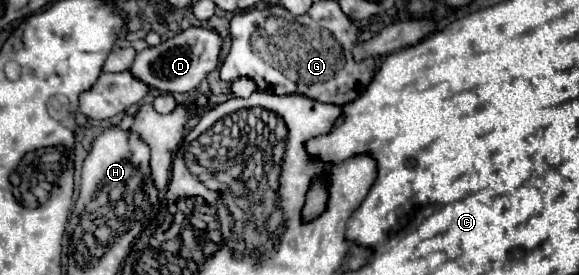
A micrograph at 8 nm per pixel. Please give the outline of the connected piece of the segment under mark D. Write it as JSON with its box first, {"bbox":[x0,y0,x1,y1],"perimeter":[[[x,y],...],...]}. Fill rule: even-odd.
{"bbox":[132,26,222,92],"perimeter":[[[190,26],[176,34],[174,38],[154,46],[146,48],[140,54],[136,54],[136,60],[132,64],[132,74],[146,82],[152,88],[158,88],[162,92],[190,92],[196,90],[198,84],[218,68],[220,64],[220,52],[222,52],[222,36],[214,28],[206,26]]]}

